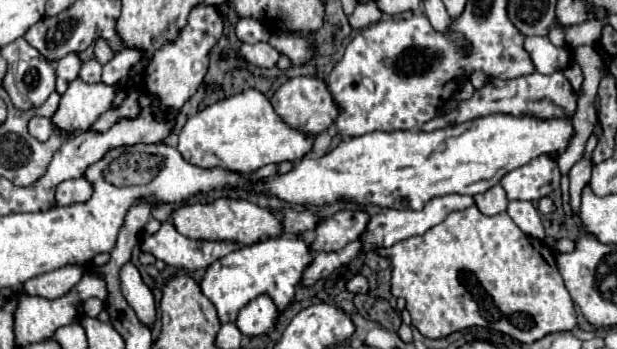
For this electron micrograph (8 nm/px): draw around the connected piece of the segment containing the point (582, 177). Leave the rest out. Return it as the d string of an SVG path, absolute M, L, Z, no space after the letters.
M599 122L595 124L593 134L591 134L589 140L587 140L587 146L585 146L585 154L583 154L583 158L581 158L581 160L569 170L569 182L571 182L571 188L569 188L571 200L569 200L569 204L571 204L573 214L579 214L581 190L583 190L583 186L587 186L589 180L591 180L591 168L593 168L593 164L591 164L591 152L593 152L595 146L597 146L597 134L601 134L601 124L599 124Z

